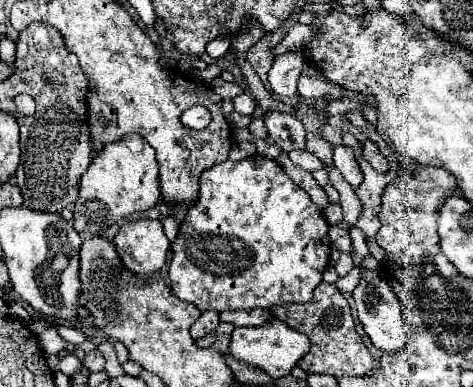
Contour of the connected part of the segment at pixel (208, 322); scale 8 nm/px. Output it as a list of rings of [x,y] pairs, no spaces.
[[[205,311],[205,313],[199,317],[199,321],[191,327],[191,335],[193,335],[195,339],[205,337],[205,335],[209,335],[217,325],[219,325],[219,315],[217,315],[215,311]]]

